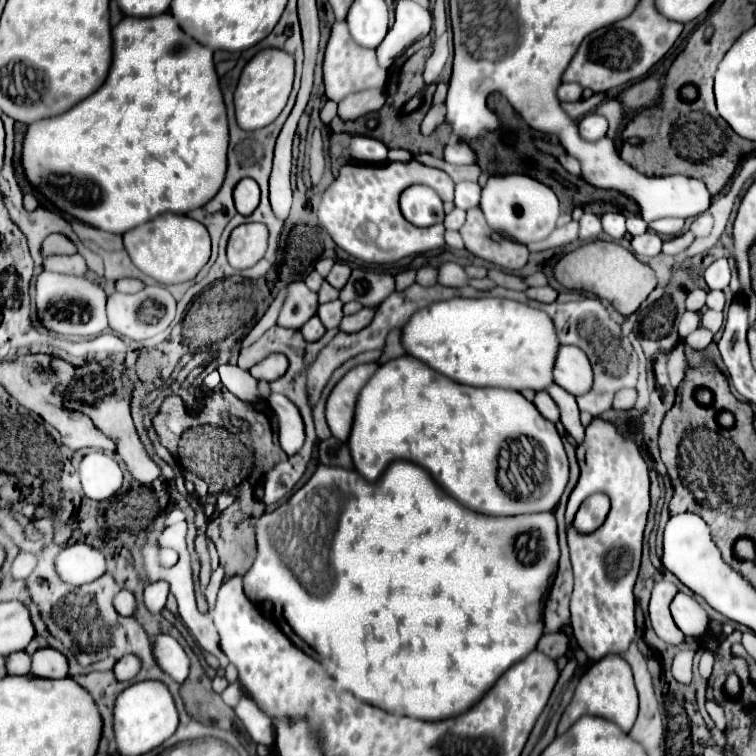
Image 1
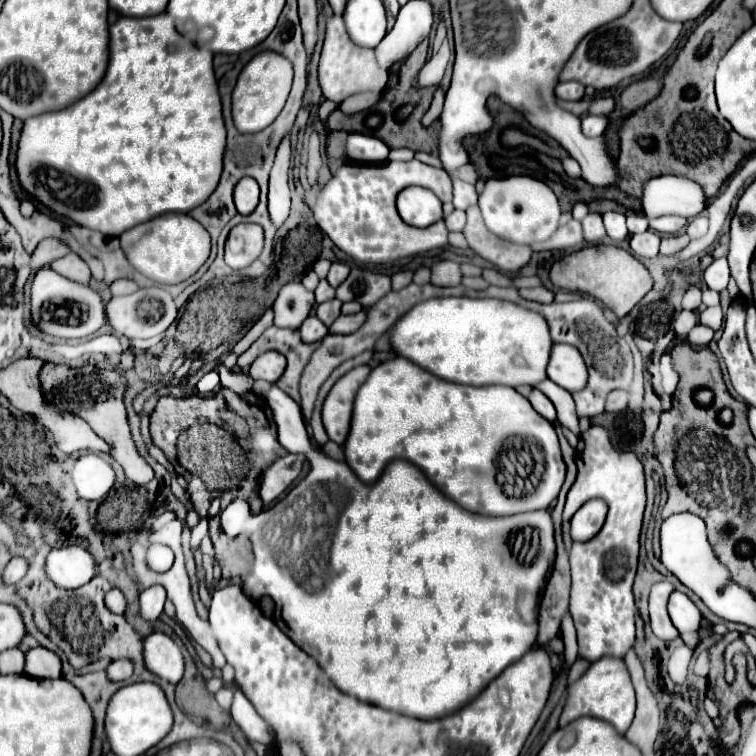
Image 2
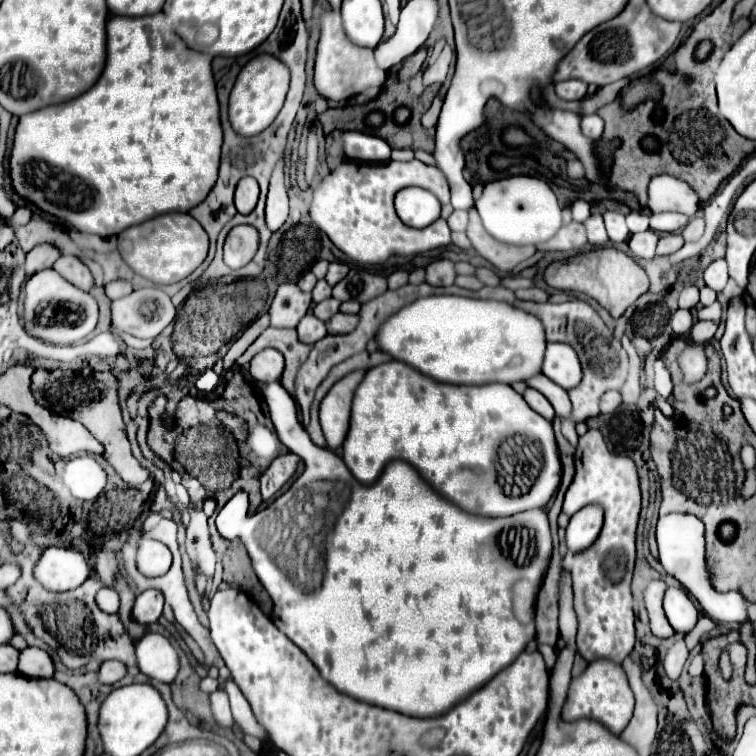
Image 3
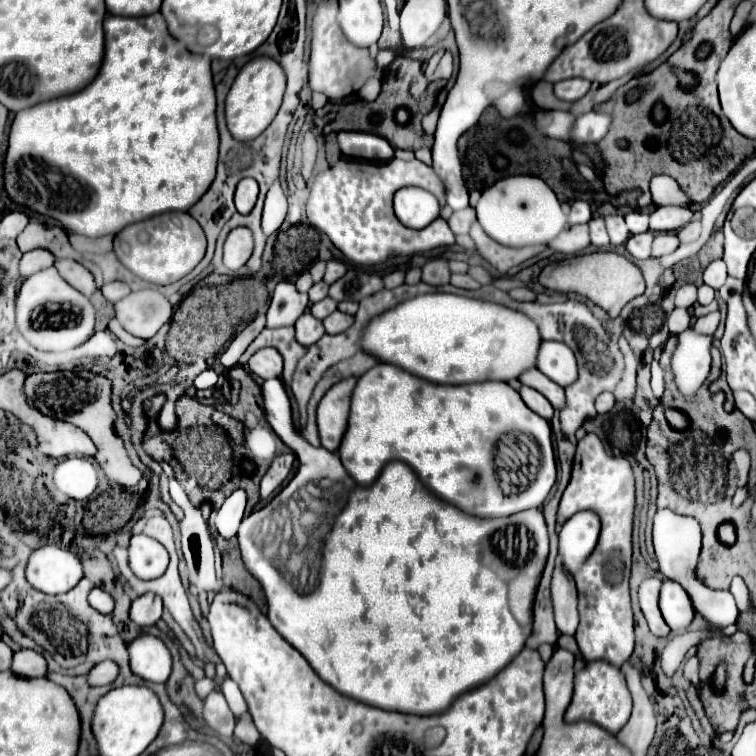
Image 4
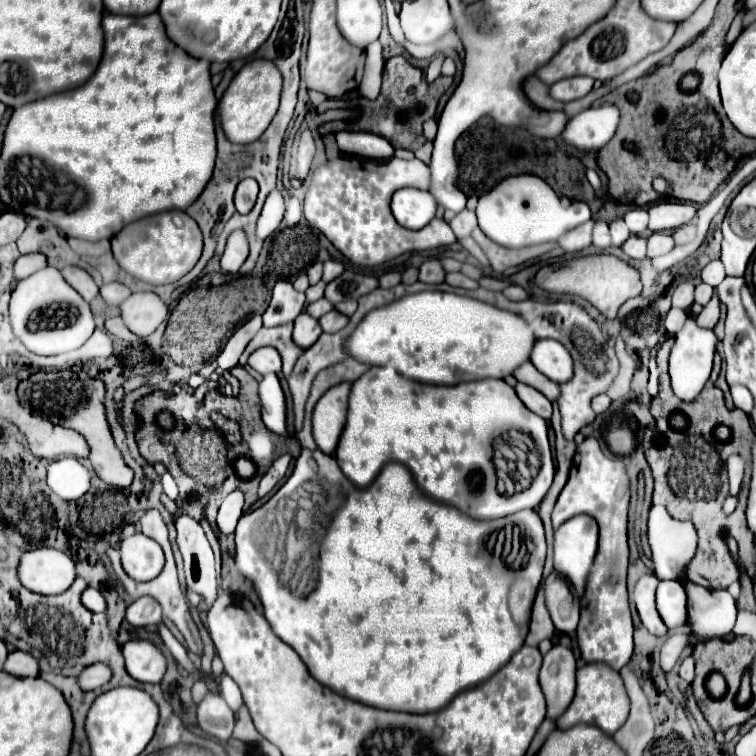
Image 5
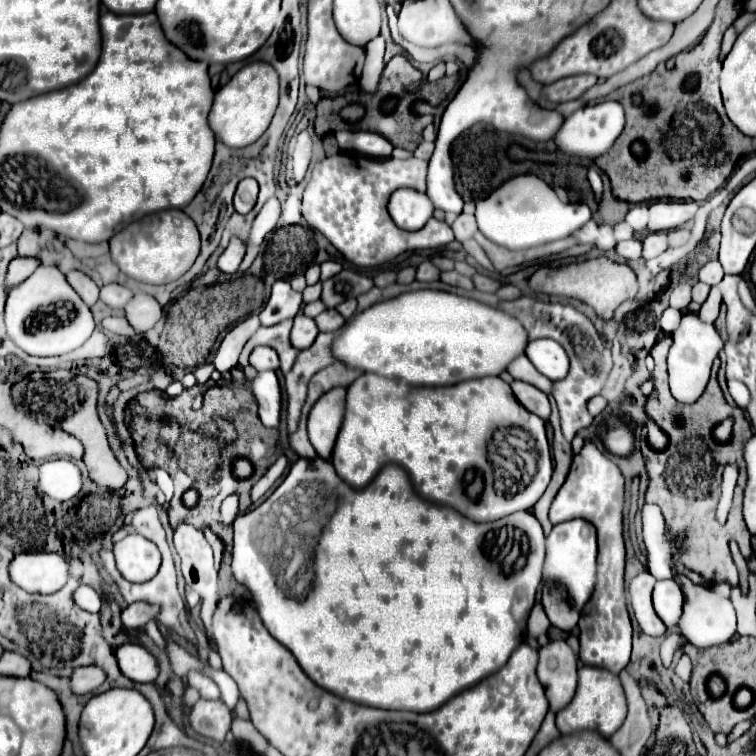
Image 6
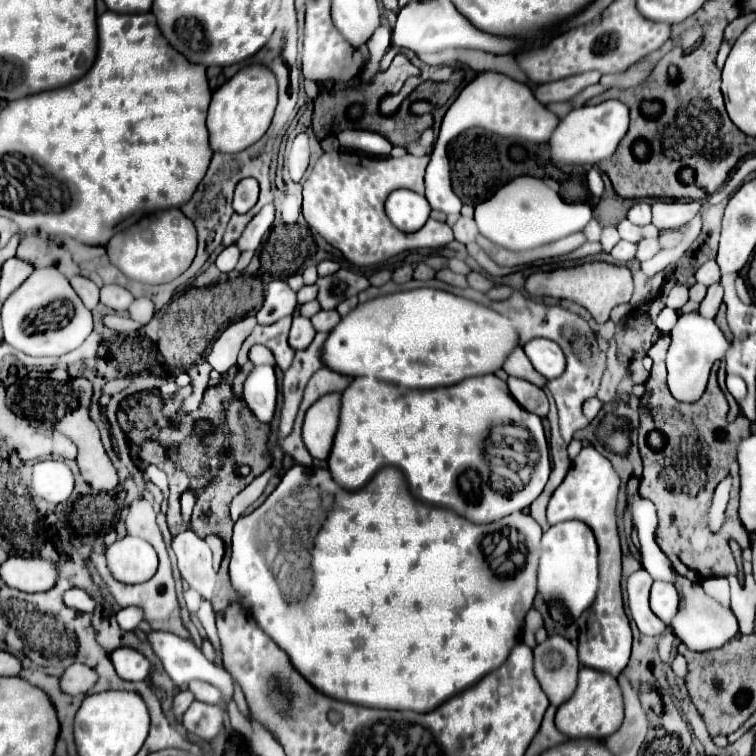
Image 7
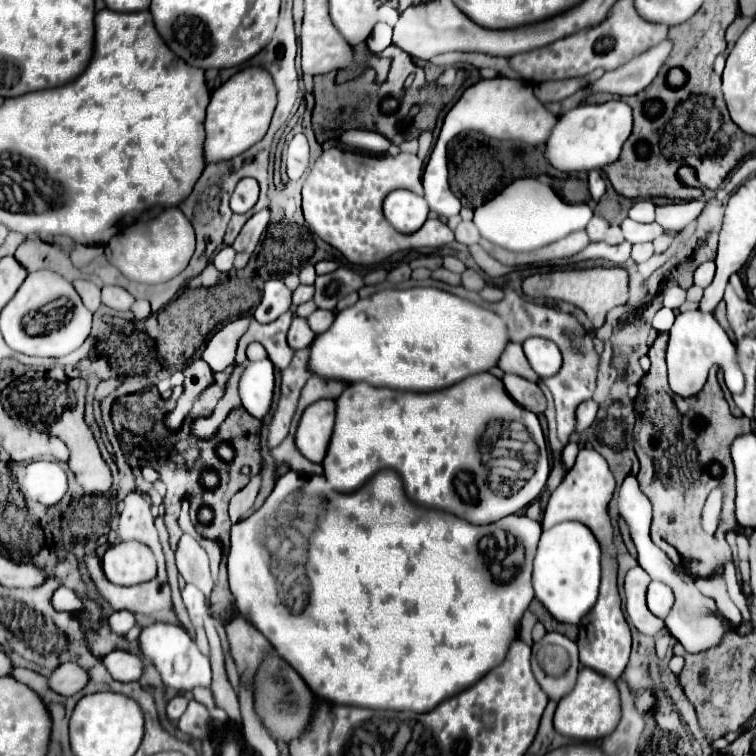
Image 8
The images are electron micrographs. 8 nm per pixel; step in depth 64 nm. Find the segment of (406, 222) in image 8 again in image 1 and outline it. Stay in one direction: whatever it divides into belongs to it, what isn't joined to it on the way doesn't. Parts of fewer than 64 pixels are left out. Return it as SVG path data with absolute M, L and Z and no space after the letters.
M414 184L400 196L400 210L414 226L434 226L444 220L442 200L430 186Z

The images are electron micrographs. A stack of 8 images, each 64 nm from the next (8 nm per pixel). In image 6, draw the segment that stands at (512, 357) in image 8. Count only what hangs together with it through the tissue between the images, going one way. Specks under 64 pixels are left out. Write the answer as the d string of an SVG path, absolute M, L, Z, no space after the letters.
M520 356L516 358L510 366L508 366L508 372L512 374L514 380L522 380L522 382L528 382L532 386L536 386L538 390L542 390L544 394L552 394L552 380L544 378L544 374L540 374L532 362L526 358L526 356Z

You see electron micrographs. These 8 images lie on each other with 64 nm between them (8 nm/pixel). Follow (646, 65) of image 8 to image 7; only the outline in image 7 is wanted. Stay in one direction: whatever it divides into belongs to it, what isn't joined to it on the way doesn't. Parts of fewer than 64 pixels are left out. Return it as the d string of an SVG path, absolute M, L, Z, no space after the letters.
M646 64L638 66L638 68L632 68L632 70L626 70L626 72L620 72L620 74L608 74L608 76L602 76L600 84L604 86L610 86L610 88L632 88L632 86L638 86L642 84L650 74L650 68Z

